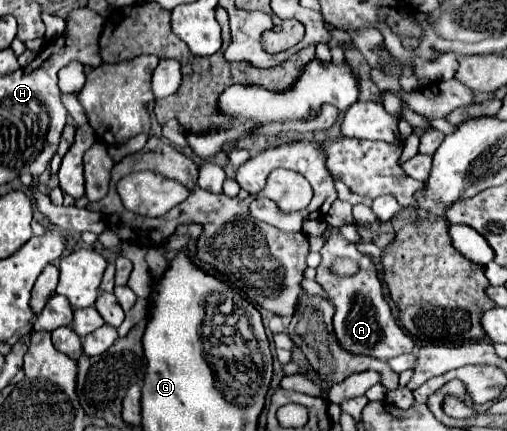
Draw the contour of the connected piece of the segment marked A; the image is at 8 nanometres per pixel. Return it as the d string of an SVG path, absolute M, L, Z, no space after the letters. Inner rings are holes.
M330 227L330 237L328 237L326 245L322 247L320 255L322 255L322 261L316 269L316 281L330 295L330 299L336 307L332 323L334 323L334 335L336 335L340 347L346 349L348 353L354 353L354 355L368 355L368 357L376 357L376 359L384 359L384 361L388 361L396 355L410 353L414 349L414 341L408 333L404 333L396 325L392 311L384 299L384 291L382 291L382 283L378 279L378 273L374 277L376 267L370 261L370 257L360 253L356 249L356 245L346 241L338 227ZM336 257L356 259L362 265L362 271L354 277L332 277L328 267Z

